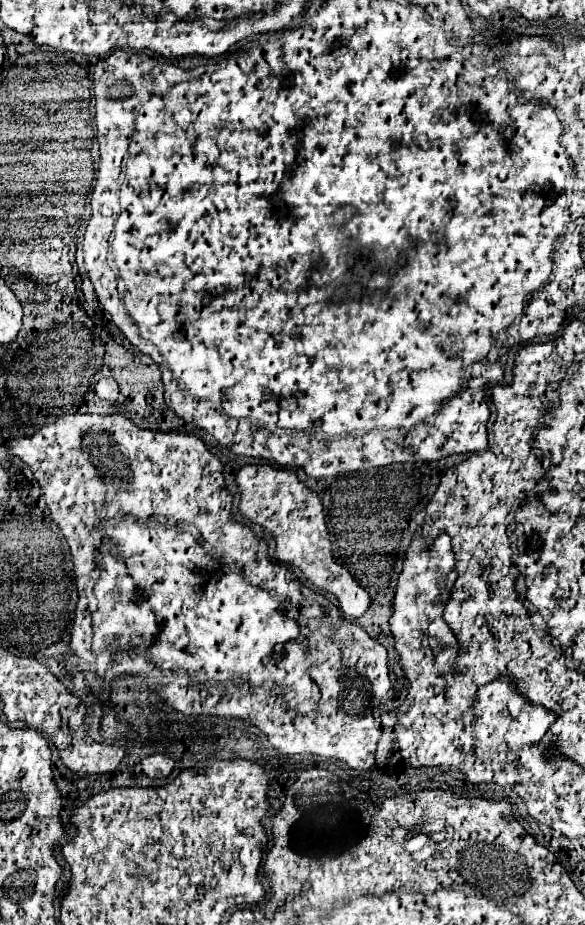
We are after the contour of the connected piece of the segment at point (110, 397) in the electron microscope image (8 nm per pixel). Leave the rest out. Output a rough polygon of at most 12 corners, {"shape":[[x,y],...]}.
{"shape":[[100,378],[96,394],[102,400],[118,402],[114,378]]}

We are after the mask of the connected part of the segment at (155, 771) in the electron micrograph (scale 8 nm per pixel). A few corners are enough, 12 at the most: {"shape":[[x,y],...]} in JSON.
{"shape":[[166,754],[146,756],[142,774],[156,780],[168,778],[174,758]]}

